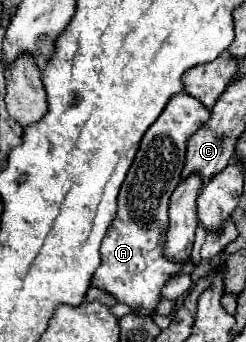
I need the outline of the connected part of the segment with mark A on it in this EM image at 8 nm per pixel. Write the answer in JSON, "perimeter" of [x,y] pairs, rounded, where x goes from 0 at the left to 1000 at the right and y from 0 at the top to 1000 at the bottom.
{"perimeter":[[[732,269],[683,292],[659,339],[585,392],[569,439],[520,497],[520,520],[488,556],[480,626],[455,643],[407,725],[415,772],[374,807],[374,836],[447,854],[480,883],[545,895],[569,924],[634,906],[667,825],[732,795],[732,772],[699,772],[659,749],[667,684],[683,667],[683,591],[732,532],[748,491],[756,415],[854,345],[854,322],[805,287]]]}

